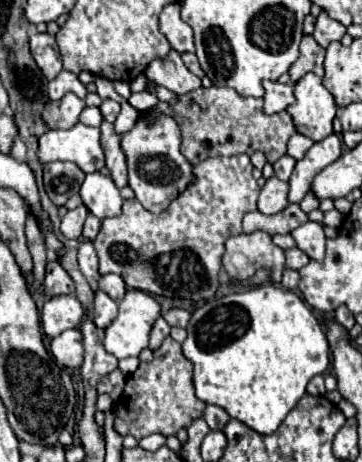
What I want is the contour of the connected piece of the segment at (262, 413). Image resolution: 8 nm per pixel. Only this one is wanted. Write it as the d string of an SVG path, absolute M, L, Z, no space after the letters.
M264 284L264 286L256 286L256 288L250 288L250 290L244 290L244 292L228 294L228 296L224 296L224 298L206 302L202 308L198 308L198 310L192 314L192 318L190 318L188 326L186 326L186 332L188 332L188 338L186 338L184 344L182 344L182 352L184 352L184 356L186 356L186 358L192 362L192 366L194 366L194 376L192 376L192 378L194 378L196 398L200 398L200 400L206 402L206 404L214 404L214 406L224 408L224 410L230 414L230 418L240 420L242 424L246 424L248 428L252 428L252 430L258 432L258 434L272 434L272 432L276 432L276 428L284 422L286 414L288 414L288 412L298 404L298 400L306 394L306 384L310 382L310 378L316 376L316 374L322 374L322 372L328 368L328 364L330 364L330 346L328 346L328 340L326 340L326 334L324 334L320 322L316 320L316 316L312 314L312 310L304 304L304 300L302 300L296 292L286 290L286 288L278 286L278 284Z

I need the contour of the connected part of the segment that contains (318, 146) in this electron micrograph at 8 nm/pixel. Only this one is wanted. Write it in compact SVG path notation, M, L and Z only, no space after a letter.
M336 134L326 136L324 140L316 142L302 160L296 162L294 172L290 176L290 192L288 200L290 202L300 202L308 190L316 174L320 174L328 164L332 164L338 156L342 154L342 142Z

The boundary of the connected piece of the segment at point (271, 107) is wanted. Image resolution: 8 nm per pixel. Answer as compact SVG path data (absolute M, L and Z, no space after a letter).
M264 80L264 106L262 110L266 114L276 114L286 110L290 104L294 104L294 94L292 94L292 86L290 84L280 84L280 82L272 82L272 80Z

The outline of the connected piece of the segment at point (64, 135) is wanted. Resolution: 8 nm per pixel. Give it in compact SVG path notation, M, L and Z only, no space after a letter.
M76 124L68 130L48 130L40 136L37 156L40 162L68 160L80 166L86 174L104 166L104 152L100 148L100 128Z

